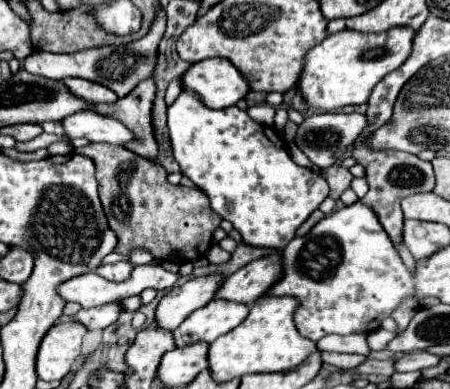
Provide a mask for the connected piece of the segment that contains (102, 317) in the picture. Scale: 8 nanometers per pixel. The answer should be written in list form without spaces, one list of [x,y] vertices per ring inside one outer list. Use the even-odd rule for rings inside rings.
[[[112,302],[112,304],[106,304],[106,306],[80,310],[74,318],[78,322],[82,322],[88,330],[102,330],[102,328],[110,326],[112,322],[116,322],[122,312],[124,312],[122,302]]]

